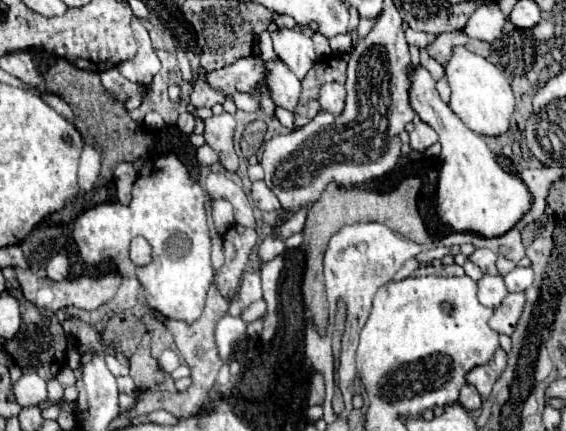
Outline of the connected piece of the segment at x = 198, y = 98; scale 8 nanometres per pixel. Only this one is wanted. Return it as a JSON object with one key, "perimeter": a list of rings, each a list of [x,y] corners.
{"perimeter":[[[199,68],[199,74],[195,76],[193,90],[189,95],[190,104],[193,104],[195,108],[203,108],[203,106],[211,108],[215,104],[223,104],[225,98],[227,98],[221,90],[217,90],[217,88],[213,88],[213,86],[207,84],[205,74],[207,72],[203,68]]]}

